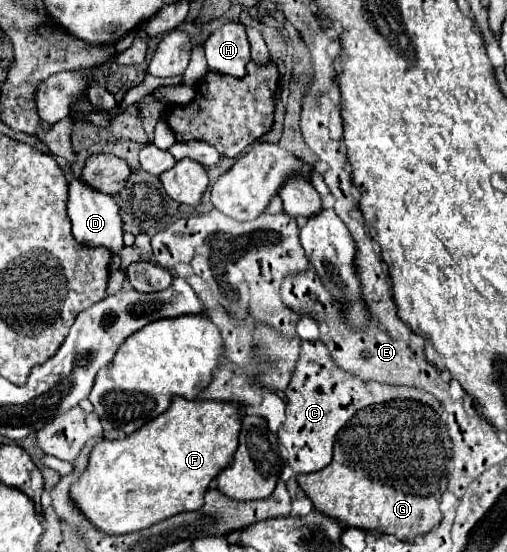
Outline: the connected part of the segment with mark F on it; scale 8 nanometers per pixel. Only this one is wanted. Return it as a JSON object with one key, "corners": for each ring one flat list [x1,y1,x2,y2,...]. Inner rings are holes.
{"corners":[[175,397,173,405,161,413,161,417,155,417,153,421,145,423,141,429,137,429,135,433,127,435,125,439,115,439,117,443,111,443,111,441,101,441,93,447,91,455,89,455,89,461,87,461,87,469,79,475,79,479,73,483,71,491,69,491,69,499,73,501,73,505,87,517,87,521,91,525,95,525,99,531,107,533,107,535,127,535,127,533,135,533,135,531,141,531,141,529,147,529,159,521,165,521,177,513,185,513,185,511,197,511,203,507,203,495,211,483,213,477,219,475,221,469,225,469,231,459,233,459,233,453,237,449,237,443,239,443,239,431,241,431,241,421,239,421,239,415,237,415,239,407,233,405,233,403,217,403,217,401,185,401,181,397]]}

